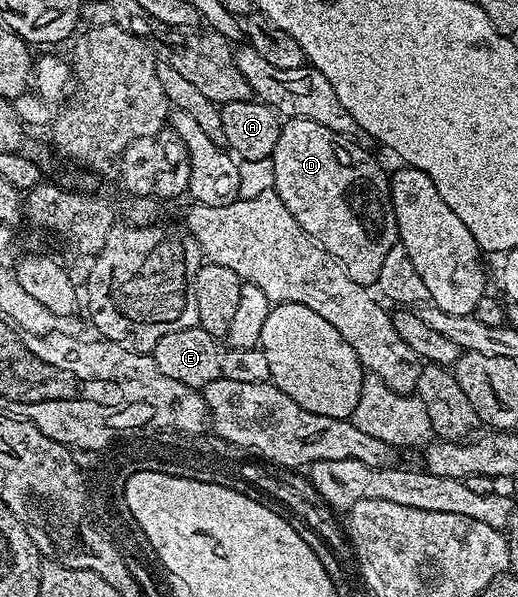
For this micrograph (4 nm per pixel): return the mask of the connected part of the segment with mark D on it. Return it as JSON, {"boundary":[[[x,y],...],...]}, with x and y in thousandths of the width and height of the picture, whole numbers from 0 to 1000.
{"boundary":[[[552,199],[550,204],[546,204],[544,221],[533,236],[533,250],[525,261],[529,268],[527,320],[537,325],[541,337],[548,337],[556,357],[564,357],[564,363],[571,363],[571,370],[591,385],[593,394],[604,397],[604,400],[668,452],[672,464],[680,464],[680,471],[687,471],[695,479],[708,484],[720,482],[724,476],[728,476],[730,466],[734,464],[734,451],[741,444],[741,430],[749,425],[749,417],[757,417],[763,407],[768,405],[764,357],[761,355],[757,337],[753,335],[753,302],[747,288],[737,288],[736,276],[712,260],[714,256],[708,248],[697,246],[678,228],[649,223],[610,203],[595,203],[593,199]]]}

